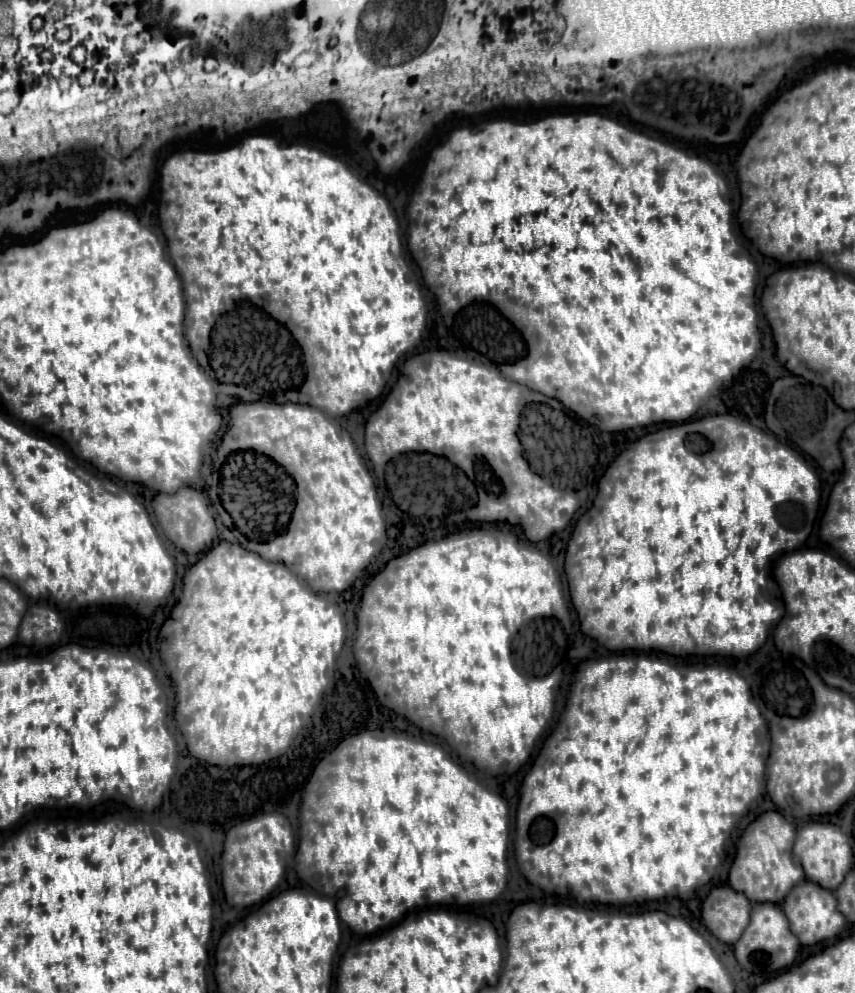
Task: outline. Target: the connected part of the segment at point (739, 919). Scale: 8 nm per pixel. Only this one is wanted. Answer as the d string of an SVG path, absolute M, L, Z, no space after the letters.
M717 886L703 902L703 922L711 934L725 942L735 944L751 918L751 902L729 886Z

